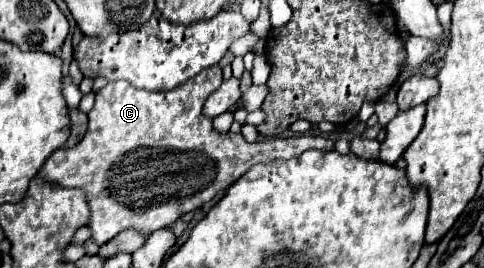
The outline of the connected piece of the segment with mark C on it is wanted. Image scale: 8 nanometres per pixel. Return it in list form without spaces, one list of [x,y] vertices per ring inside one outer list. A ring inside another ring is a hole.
[[[210,66],[210,68],[202,70],[196,78],[186,80],[186,84],[180,84],[180,86],[174,88],[174,90],[162,90],[162,92],[140,90],[140,88],[134,88],[132,84],[124,84],[124,80],[108,82],[106,88],[102,88],[102,90],[96,94],[96,104],[94,104],[94,108],[88,112],[90,122],[88,122],[88,132],[86,132],[86,136],[84,136],[74,148],[58,148],[58,150],[46,160],[46,164],[44,164],[44,168],[40,170],[38,176],[46,176],[48,180],[52,180],[54,184],[64,186],[64,188],[82,188],[82,190],[86,190],[86,194],[88,194],[88,204],[90,204],[90,212],[92,212],[90,222],[88,222],[88,228],[92,230],[92,238],[96,240],[96,244],[102,246],[102,244],[110,242],[118,232],[122,232],[122,230],[126,230],[126,228],[138,228],[138,230],[142,230],[142,232],[154,232],[154,230],[160,230],[160,228],[170,226],[170,224],[176,222],[182,214],[198,210],[204,202],[210,202],[218,192],[224,192],[224,190],[226,190],[228,186],[232,186],[240,176],[244,176],[244,172],[250,170],[254,164],[270,164],[270,162],[274,162],[274,160],[290,160],[290,158],[296,158],[296,156],[300,156],[302,152],[306,152],[306,150],[310,150],[310,148],[318,148],[318,150],[332,150],[332,148],[334,148],[334,142],[332,142],[332,140],[328,140],[328,138],[324,138],[324,136],[312,136],[312,134],[308,134],[308,136],[296,136],[296,138],[272,138],[272,140],[254,142],[254,144],[248,144],[242,134],[232,134],[232,132],[228,132],[228,134],[218,134],[218,132],[212,128],[212,120],[202,114],[202,106],[204,106],[206,98],[210,96],[210,92],[214,92],[220,84],[222,84],[222,68],[220,68],[220,66]],[[118,172],[120,172],[120,176],[124,178],[124,180],[122,180],[124,186],[120,186],[120,184],[114,182],[114,178],[118,176]]]

